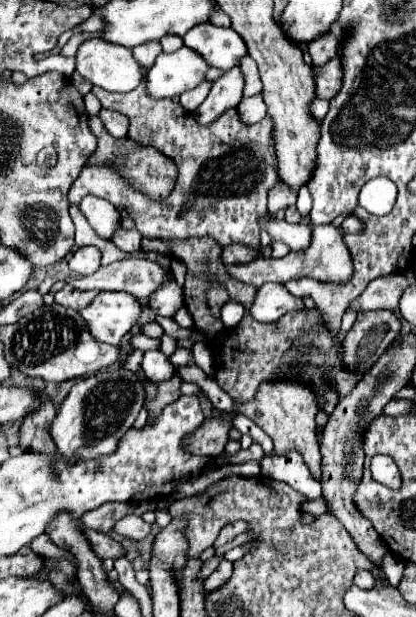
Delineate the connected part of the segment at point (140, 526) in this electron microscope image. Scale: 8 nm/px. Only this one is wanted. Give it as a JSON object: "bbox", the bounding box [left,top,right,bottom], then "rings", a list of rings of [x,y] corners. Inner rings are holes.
{"bbox":[113,515,151,541],"rings":[[[127,515],[127,517],[123,517],[117,525],[115,525],[115,529],[113,529],[117,535],[123,535],[123,537],[127,537],[127,539],[131,539],[131,541],[141,541],[141,539],[145,539],[147,535],[149,535],[149,531],[151,531],[151,523],[145,523],[141,517],[137,517],[137,515]]]}

